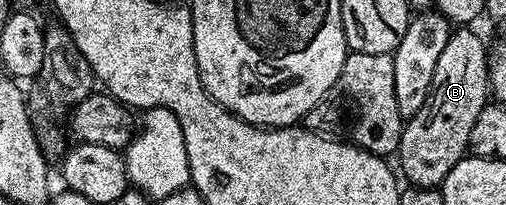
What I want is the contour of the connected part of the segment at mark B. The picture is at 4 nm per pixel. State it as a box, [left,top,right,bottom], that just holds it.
[397,26,489,188]

